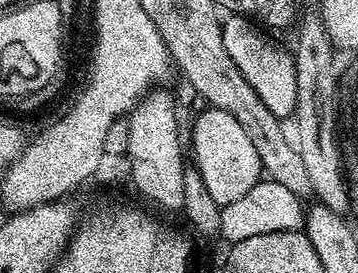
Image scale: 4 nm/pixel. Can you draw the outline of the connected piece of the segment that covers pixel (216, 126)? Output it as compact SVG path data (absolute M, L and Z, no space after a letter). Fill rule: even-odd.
M211 106L197 118L194 128L188 131L188 151L194 154L192 166L199 171L218 206L227 207L232 201L244 197L244 193L263 178L262 162L256 153L256 145L252 145L252 137L248 137L244 125L240 125L232 113Z

